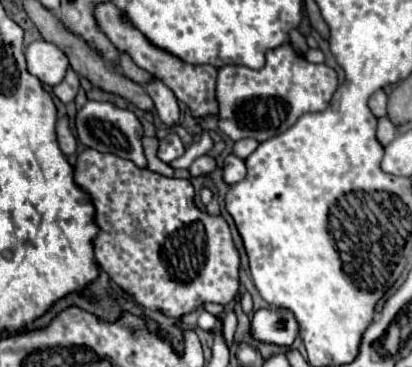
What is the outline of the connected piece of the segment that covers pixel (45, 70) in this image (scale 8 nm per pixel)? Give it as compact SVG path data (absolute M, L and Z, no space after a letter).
M38 39L26 47L28 71L38 77L44 85L58 85L68 69L66 55L52 43Z

